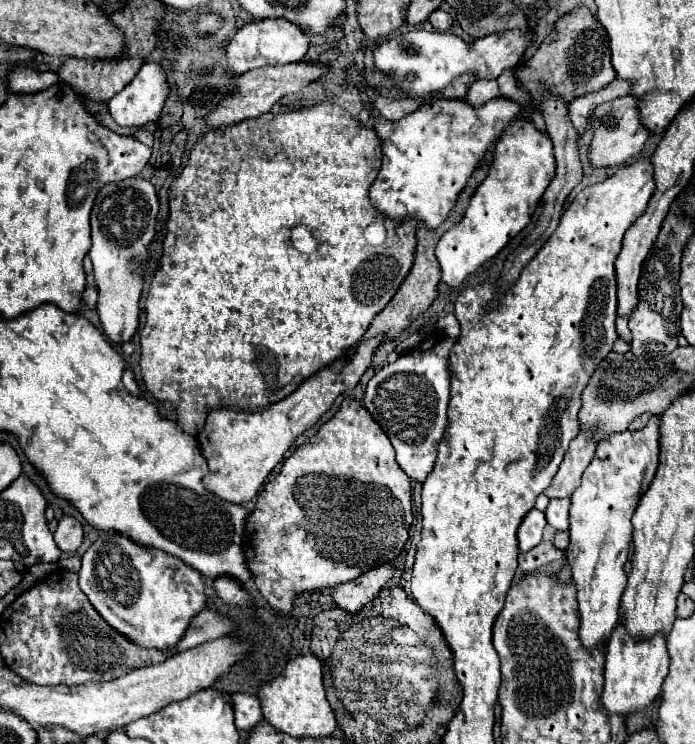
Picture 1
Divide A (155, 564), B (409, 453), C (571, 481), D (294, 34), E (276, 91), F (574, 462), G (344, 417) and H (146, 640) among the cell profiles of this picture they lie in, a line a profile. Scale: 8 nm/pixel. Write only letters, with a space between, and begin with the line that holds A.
A H
B
C F
D
E
G

